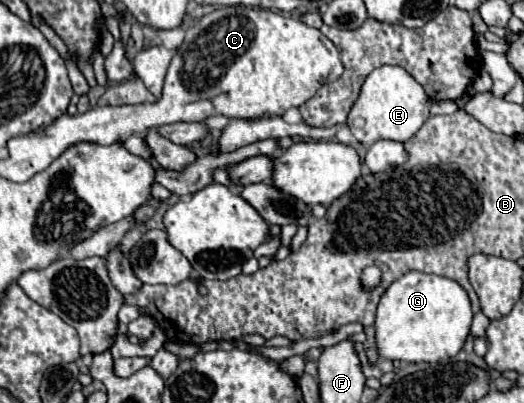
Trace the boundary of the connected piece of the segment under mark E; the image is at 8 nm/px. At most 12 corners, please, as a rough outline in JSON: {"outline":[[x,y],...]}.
{"outline":[[410,73],[366,77],[346,125],[366,147],[404,143],[432,101]]}

